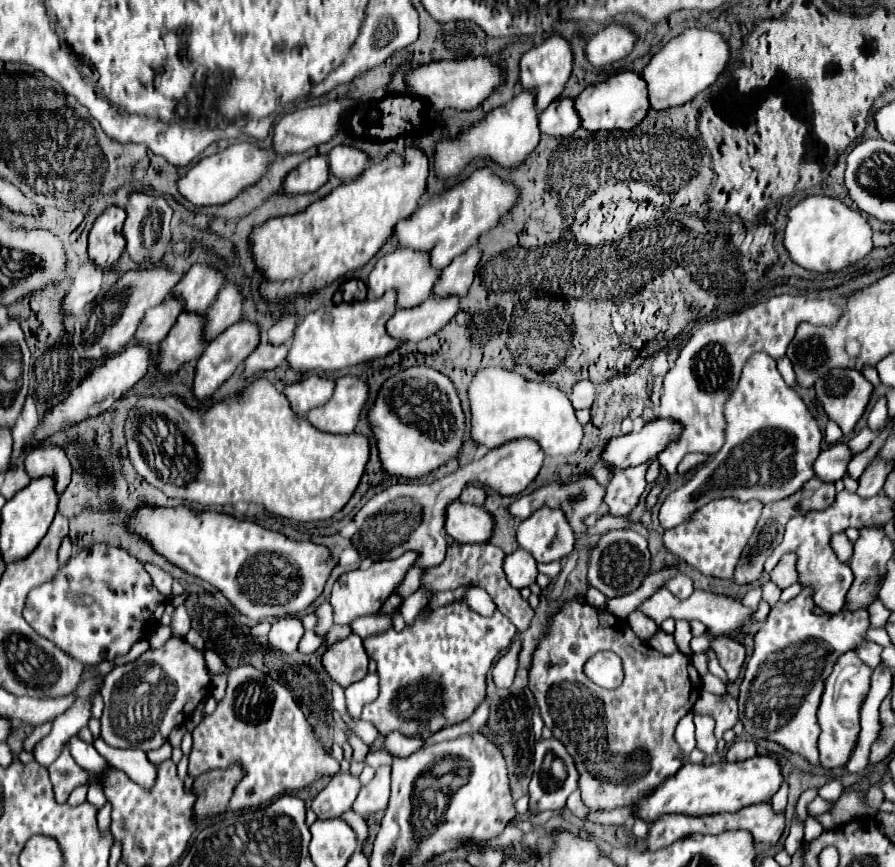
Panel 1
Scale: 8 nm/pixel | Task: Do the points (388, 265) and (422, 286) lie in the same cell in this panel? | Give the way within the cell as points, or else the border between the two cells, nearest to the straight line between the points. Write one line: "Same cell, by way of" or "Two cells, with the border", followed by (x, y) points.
Same cell, by way of (406, 271)

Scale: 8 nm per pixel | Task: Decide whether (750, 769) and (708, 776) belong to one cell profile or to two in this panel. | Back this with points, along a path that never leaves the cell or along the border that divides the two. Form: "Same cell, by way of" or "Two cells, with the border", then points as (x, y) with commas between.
Same cell, by way of (750, 770)

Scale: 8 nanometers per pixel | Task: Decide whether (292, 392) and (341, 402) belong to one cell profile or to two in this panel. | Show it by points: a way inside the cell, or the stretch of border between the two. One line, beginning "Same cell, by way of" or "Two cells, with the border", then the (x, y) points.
Two cells, with the border (305, 418), (305, 416), (310, 411), (312, 411), (312, 409), (325, 405), (333, 397), (333, 392), (335, 391), (336, 377)

